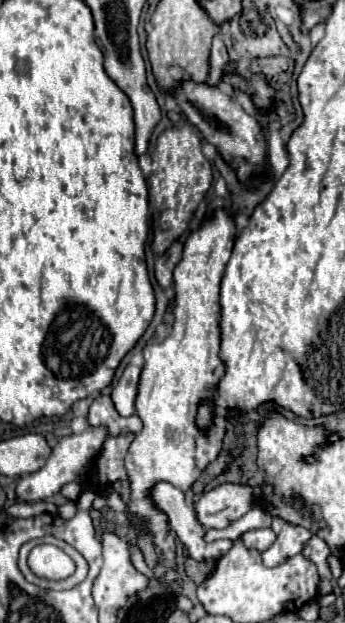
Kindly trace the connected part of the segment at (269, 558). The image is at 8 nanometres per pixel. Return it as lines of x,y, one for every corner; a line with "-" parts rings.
273,518
273,526
271,526
277,534
277,540
271,548
267,548
263,552
263,564
267,568
279,566
283,564
287,558
299,554
299,548
305,548
305,544
311,540
313,532
309,532
303,526
285,522
281,518

